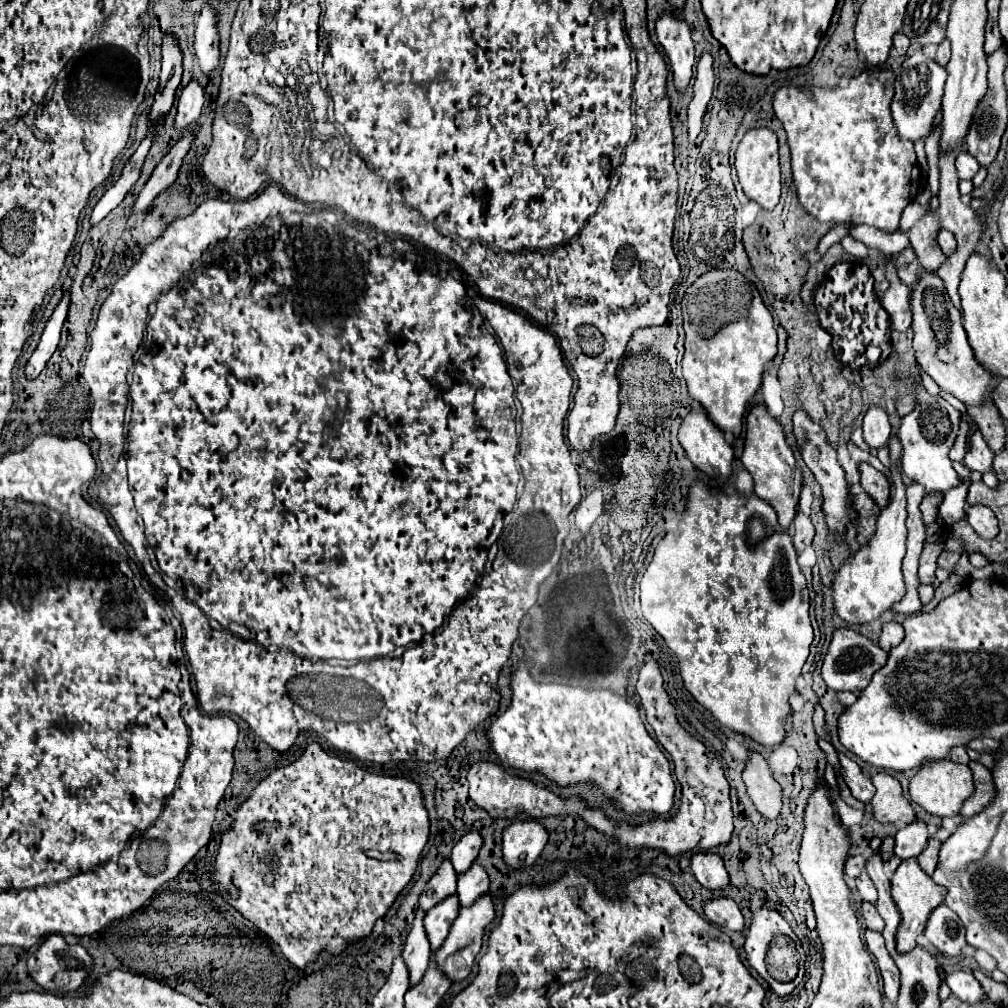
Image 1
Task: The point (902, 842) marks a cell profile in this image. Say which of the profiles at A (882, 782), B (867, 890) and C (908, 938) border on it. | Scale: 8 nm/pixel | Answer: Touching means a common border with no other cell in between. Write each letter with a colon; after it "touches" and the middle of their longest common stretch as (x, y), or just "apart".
A: touches (908, 822)
B: apart
C: touches (910, 856)

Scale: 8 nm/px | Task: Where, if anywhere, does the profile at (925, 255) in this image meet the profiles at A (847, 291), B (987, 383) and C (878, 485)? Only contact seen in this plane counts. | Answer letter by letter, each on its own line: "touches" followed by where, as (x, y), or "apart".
A: apart
B: touches (928, 272)
C: apart

